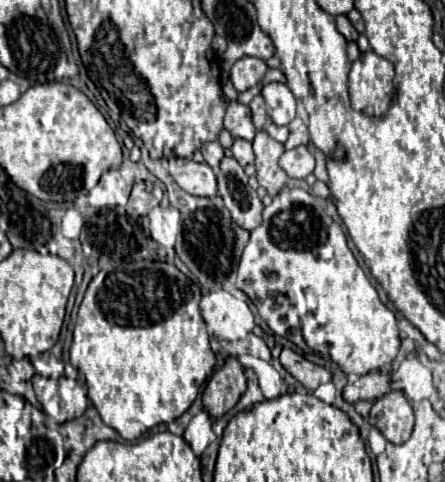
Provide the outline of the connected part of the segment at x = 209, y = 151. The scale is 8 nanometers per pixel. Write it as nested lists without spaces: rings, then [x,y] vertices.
[[[213,141],[213,143],[205,145],[205,147],[201,149],[201,153],[203,153],[205,161],[207,161],[213,169],[217,169],[217,167],[219,167],[219,163],[221,163],[221,159],[225,157],[225,151],[223,151],[223,147],[221,147],[217,141]]]

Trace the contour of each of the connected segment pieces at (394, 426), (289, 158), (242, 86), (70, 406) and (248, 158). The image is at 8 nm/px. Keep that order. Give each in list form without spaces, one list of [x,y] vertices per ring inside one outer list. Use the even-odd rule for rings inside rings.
[[[389,391],[379,397],[373,407],[369,421],[385,435],[391,443],[401,443],[411,437],[413,431],[413,409],[403,391]]]
[[[299,145],[291,151],[285,151],[279,159],[279,165],[285,169],[285,173],[293,179],[305,179],[315,169],[315,159],[307,151],[305,145]]]
[[[243,57],[231,67],[231,81],[233,81],[235,89],[239,93],[243,93],[245,89],[257,85],[263,79],[265,71],[267,71],[265,61],[257,59],[257,57]]]
[[[35,375],[33,388],[43,411],[59,424],[81,417],[87,409],[85,385],[79,381],[67,377],[59,377],[58,381]]]
[[[235,139],[235,143],[233,143],[231,151],[233,151],[233,157],[239,161],[239,165],[241,165],[241,167],[255,163],[255,155],[253,155],[253,149],[251,149],[251,143],[249,143],[249,141]]]

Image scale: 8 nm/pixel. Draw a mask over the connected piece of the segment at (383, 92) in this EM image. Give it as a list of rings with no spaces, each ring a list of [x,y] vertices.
[[[371,49],[361,53],[349,73],[351,107],[365,115],[383,115],[391,105],[393,77],[393,65],[385,57],[379,57]]]

